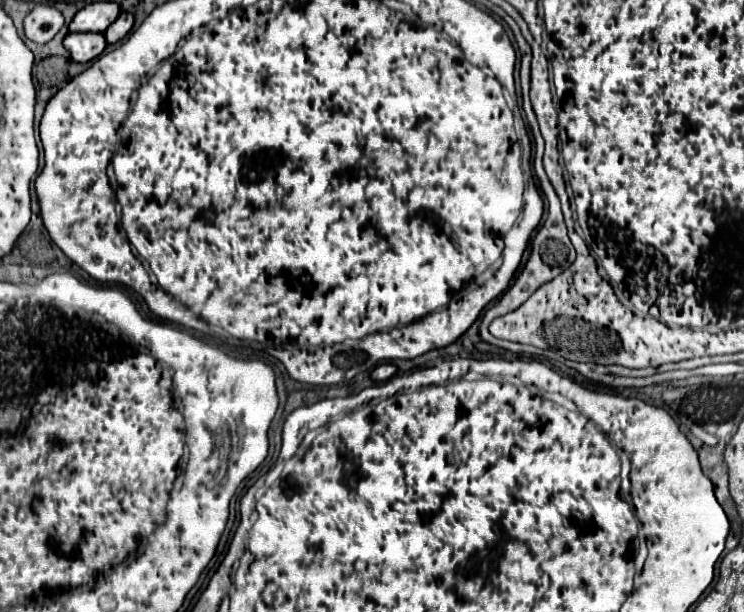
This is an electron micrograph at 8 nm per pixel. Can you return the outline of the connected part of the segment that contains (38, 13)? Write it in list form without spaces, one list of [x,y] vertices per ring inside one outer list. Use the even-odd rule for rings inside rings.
[[[37,5],[23,19],[23,33],[33,43],[49,43],[57,31],[63,27],[63,15],[51,5]]]

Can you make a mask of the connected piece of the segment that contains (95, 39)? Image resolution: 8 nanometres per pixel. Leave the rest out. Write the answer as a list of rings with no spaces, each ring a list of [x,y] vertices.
[[[69,33],[63,41],[63,47],[69,51],[71,61],[89,63],[103,53],[107,43],[101,33]]]

